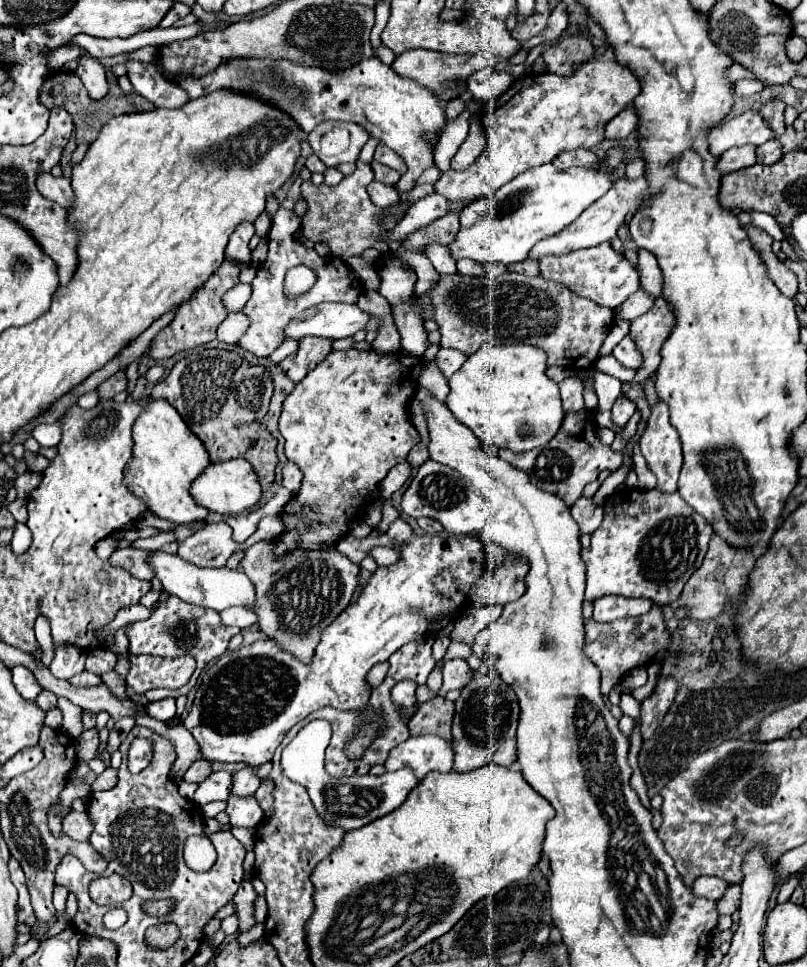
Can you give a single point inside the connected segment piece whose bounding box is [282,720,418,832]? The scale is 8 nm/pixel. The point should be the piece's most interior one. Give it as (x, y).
(350, 803)

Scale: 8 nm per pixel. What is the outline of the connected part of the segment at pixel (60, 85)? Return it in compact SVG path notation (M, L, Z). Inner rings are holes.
M54 72L48 74L42 88L40 88L40 98L38 98L46 108L52 106L62 106L64 110L68 110L68 114L74 118L74 128L76 128L76 142L94 142L96 136L100 134L102 126L112 120L114 116L120 114L132 114L132 112L146 112L146 110L154 110L156 106L152 106L152 102L148 102L146 98L140 98L140 94L132 92L132 94L124 94L122 88L114 82L108 82L108 94L102 100L92 100L88 96L88 90L84 90L82 94L82 82L74 72ZM82 124L84 124L84 138L82 138Z

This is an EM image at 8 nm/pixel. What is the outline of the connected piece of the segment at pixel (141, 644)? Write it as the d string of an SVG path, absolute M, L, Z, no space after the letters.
M170 596L168 600L160 602L158 608L152 612L152 616L148 620L126 624L124 630L126 630L128 642L130 642L128 652L132 656L150 654L150 656L160 656L160 658L176 658L176 656L192 656L192 658L196 658L196 669L188 684L176 690L149 690L144 694L148 698L148 702L154 702L154 700L160 700L160 698L166 698L166 696L177 698L181 695L187 695L188 690L195 687L204 666L208 662L212 662L214 658L222 656L226 652L226 648L228 648L228 640L234 634L240 632L238 626L224 626L216 610L192 606L192 604L188 604L188 602L184 602L184 600L176 598L176 596Z

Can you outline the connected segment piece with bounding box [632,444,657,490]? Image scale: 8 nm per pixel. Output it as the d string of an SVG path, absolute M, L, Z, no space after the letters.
M636 444L633 448L633 468L638 476L638 487L642 490L651 490L656 487L656 476L650 471L645 458L640 452L639 445Z

